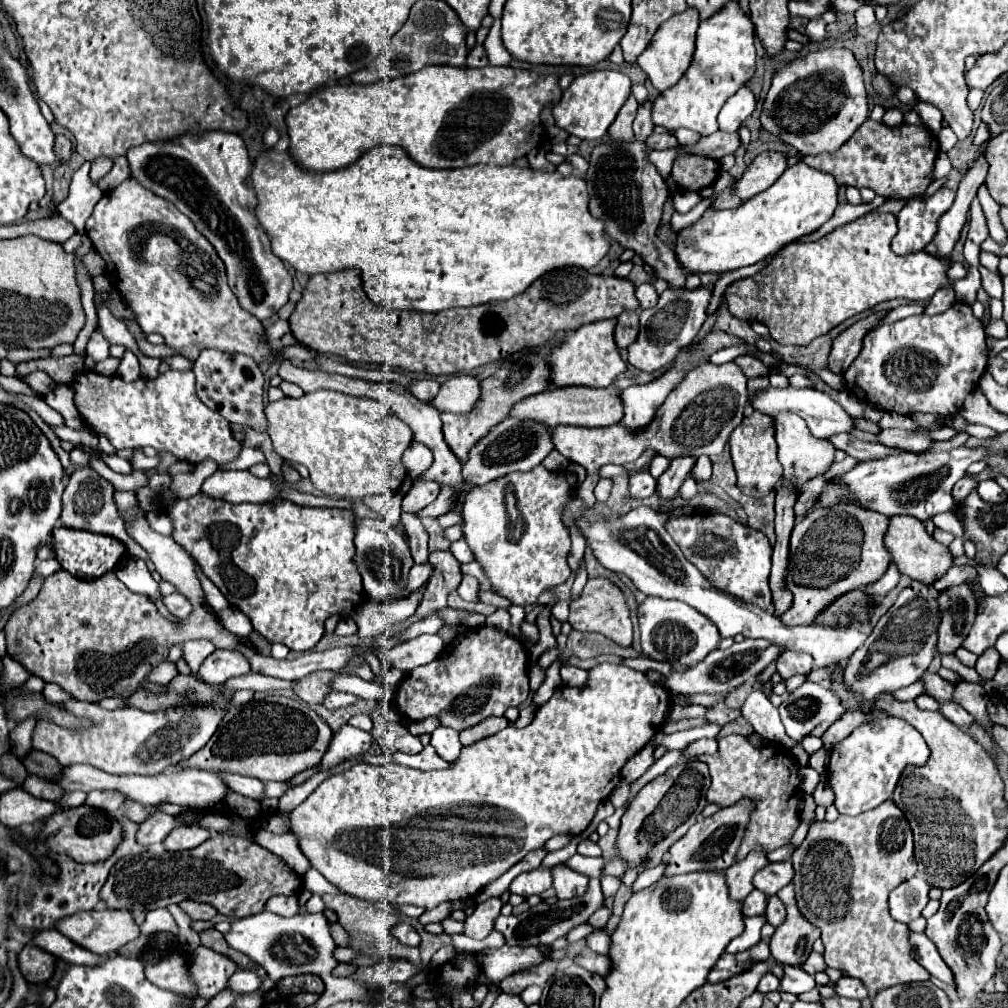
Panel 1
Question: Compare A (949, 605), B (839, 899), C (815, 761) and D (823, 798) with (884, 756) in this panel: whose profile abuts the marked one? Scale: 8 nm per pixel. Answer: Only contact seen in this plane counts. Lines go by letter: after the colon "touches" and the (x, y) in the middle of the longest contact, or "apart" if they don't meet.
A: apart
B: touches (866, 811)
C: touches (828, 760)
D: touches (832, 792)

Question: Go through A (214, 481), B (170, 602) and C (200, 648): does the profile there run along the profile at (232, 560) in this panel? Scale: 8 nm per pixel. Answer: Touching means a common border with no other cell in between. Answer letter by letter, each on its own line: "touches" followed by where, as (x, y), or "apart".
A: touches (239, 502)
B: apart
C: apart

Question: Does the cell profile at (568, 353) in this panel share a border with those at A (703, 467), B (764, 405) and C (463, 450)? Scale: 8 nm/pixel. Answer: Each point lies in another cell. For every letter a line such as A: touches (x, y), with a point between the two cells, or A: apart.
A: apart
B: apart
C: touches (548, 372)

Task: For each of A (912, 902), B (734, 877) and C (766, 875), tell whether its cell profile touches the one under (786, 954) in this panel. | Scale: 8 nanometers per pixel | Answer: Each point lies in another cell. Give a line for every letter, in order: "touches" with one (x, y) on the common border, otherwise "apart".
A: apart
B: apart
C: touches (782, 887)

